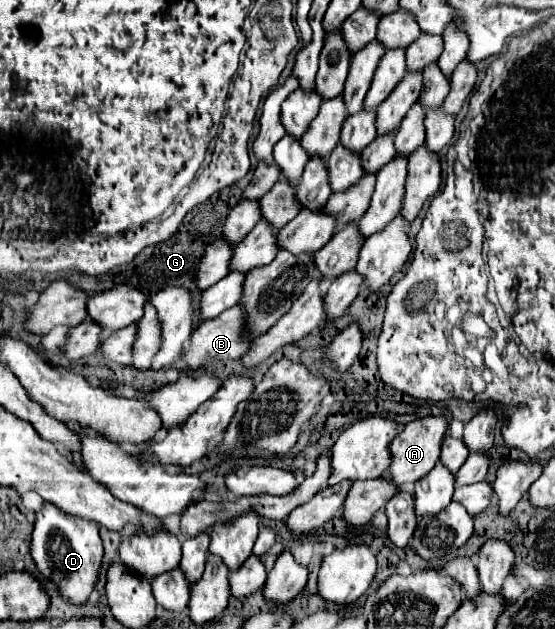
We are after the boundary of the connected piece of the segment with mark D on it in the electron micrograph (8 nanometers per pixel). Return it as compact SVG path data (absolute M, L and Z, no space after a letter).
M43 502L35 518L31 556L41 574L59 584L59 590L67 600L71 600L73 604L83 604L93 592L103 558L99 528L91 520L69 516L67 512L61 512L61 508L53 508L53 504Z

